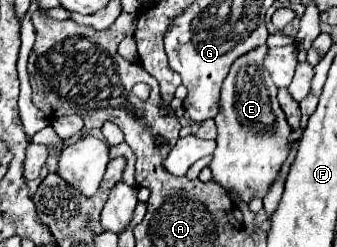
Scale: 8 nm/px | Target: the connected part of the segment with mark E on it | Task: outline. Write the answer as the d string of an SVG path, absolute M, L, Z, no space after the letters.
M259 46L249 54L239 56L223 80L217 124L217 148L209 164L213 180L219 182L227 192L233 190L243 202L259 196L263 198L279 174L291 144L289 144L289 124L277 102L277 88L263 64L267 46Z

